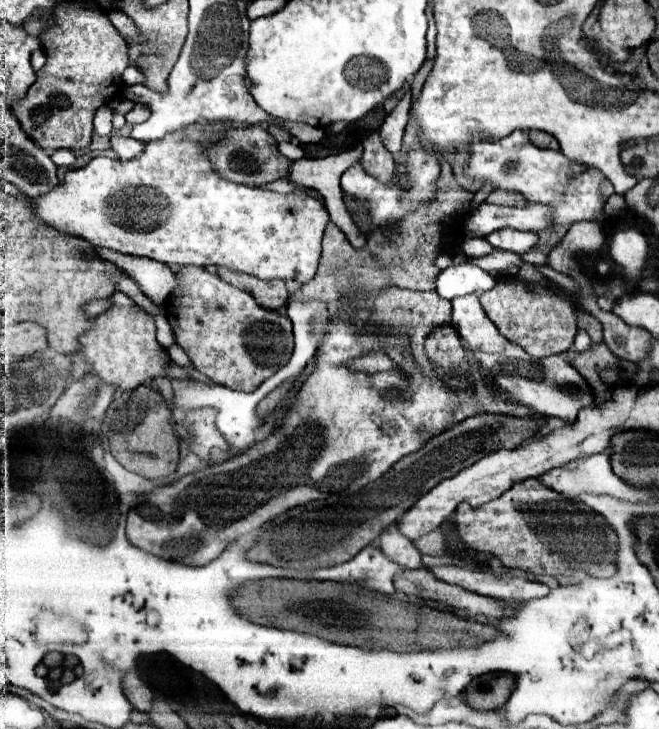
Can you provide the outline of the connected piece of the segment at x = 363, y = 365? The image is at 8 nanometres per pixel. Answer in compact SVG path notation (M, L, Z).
M372 352L364 358L356 358L350 364L352 364L352 370L362 370L362 372L370 372L370 374L380 372L380 370L390 370L394 366L394 362L382 352Z

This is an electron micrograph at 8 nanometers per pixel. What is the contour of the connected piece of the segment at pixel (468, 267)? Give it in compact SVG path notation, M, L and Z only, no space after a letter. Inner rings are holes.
M462 262L460 266L450 266L448 270L442 270L438 280L436 280L436 292L440 298L452 300L456 296L466 296L466 294L480 294L490 288L494 288L496 278L478 268L474 262Z

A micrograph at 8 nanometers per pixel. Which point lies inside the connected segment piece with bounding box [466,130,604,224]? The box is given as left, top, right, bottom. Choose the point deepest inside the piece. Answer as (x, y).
(514, 163)

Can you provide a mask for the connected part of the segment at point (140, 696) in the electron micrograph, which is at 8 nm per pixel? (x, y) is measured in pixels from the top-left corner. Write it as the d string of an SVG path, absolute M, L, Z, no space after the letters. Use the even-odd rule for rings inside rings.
M132 670L124 676L122 688L124 688L126 698L130 700L130 704L132 704L136 710L140 710L140 712L150 710L150 704L152 704L152 690L150 690Z

